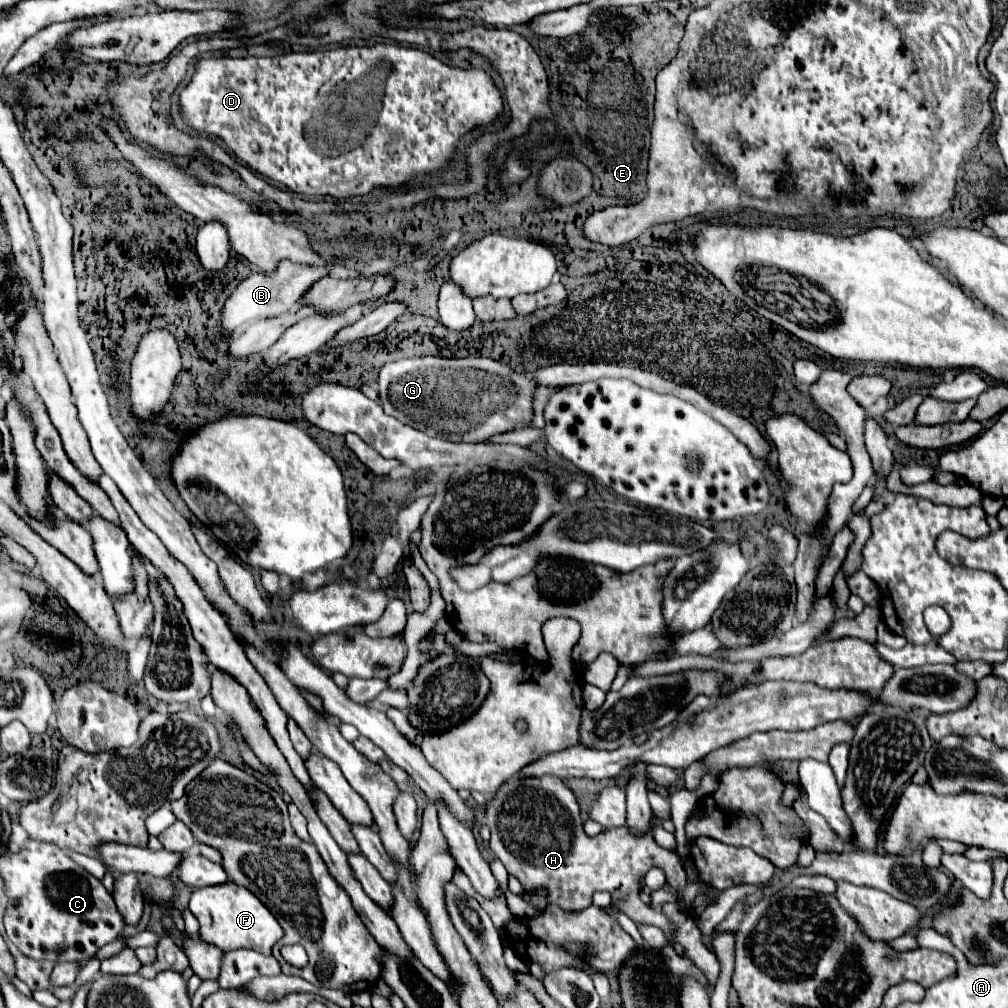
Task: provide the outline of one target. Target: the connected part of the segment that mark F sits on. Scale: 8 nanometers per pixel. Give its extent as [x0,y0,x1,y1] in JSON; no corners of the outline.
[189,882,283,954]

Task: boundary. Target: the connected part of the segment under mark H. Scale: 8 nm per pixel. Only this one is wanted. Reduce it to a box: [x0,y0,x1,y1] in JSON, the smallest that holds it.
[483,776,687,924]

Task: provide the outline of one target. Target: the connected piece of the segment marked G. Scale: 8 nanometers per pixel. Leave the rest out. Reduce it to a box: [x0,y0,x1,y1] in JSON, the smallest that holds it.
[379,358,537,442]

